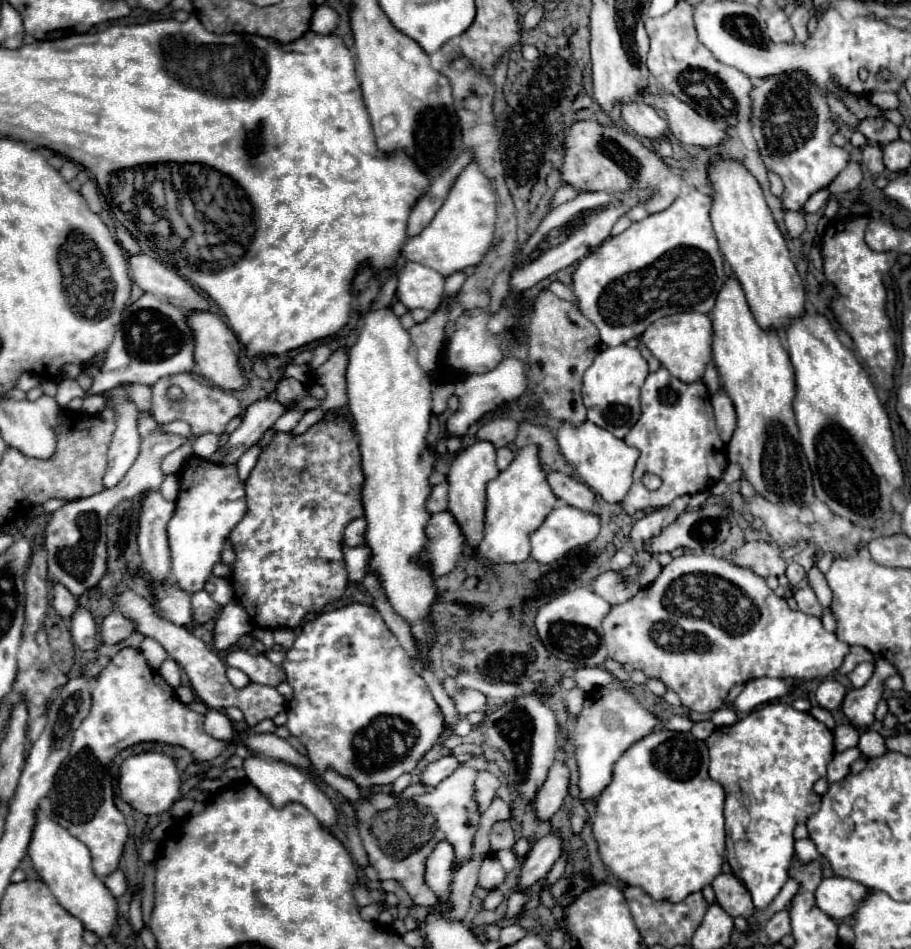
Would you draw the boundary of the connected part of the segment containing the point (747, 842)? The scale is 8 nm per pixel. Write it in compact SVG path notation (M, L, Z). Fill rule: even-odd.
M770 702L766 706L760 706L760 708L752 710L750 716L738 720L732 726L716 728L706 738L706 748L708 748L708 754L710 754L710 770L708 770L708 774L710 774L712 780L720 782L724 786L724 790L726 790L724 818L726 818L726 858L728 858L728 864L730 864L734 876L738 880L742 880L744 886L748 888L748 892L752 894L754 908L756 910L764 910L778 896L780 888L788 880L788 870L790 870L790 864L792 864L792 858L794 858L794 836L792 836L792 832L794 832L796 824L806 824L806 820L810 818L810 814L816 814L820 810L820 796L814 792L814 782L818 782L820 778L826 776L826 766L834 758L834 734L820 720L816 720L812 714L798 712L790 704L784 704L784 702Z

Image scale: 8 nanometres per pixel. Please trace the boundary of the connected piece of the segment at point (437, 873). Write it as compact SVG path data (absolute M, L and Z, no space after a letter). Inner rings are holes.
M440 842L426 862L426 884L438 894L440 906L446 904L450 884L454 878L454 850L448 842Z

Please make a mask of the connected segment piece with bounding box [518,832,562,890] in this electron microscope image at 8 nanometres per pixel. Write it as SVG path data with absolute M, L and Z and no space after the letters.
M550 832L548 836L540 838L532 850L528 852L528 856L522 862L522 870L520 870L520 880L518 880L518 888L526 890L530 888L534 882L546 878L546 874L550 872L552 864L562 856L562 838L556 832Z

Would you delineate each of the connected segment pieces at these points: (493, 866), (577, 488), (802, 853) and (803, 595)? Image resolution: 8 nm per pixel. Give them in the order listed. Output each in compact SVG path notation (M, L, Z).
M486 856L480 866L478 886L484 890L494 890L504 882L504 878L506 878L506 870L500 866L500 862L494 856Z
M548 470L548 482L550 482L554 494L568 506L574 506L582 512L594 510L594 502L596 502L594 492L584 482L578 482L562 472L552 472L552 470Z
M810 838L796 842L796 856L798 856L800 864L808 864L808 862L814 862L820 858L820 854L818 854L814 842L810 842Z
M812 588L796 590L796 602L798 602L798 610L804 612L804 614L810 614L810 616L820 616L822 614L822 606L818 604Z

